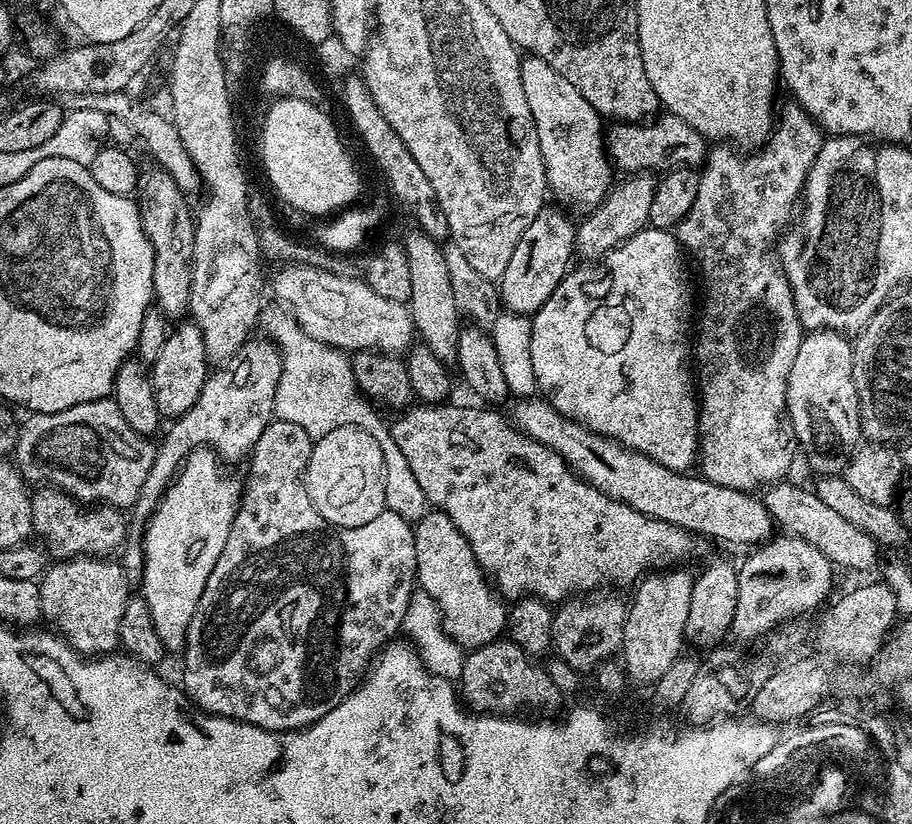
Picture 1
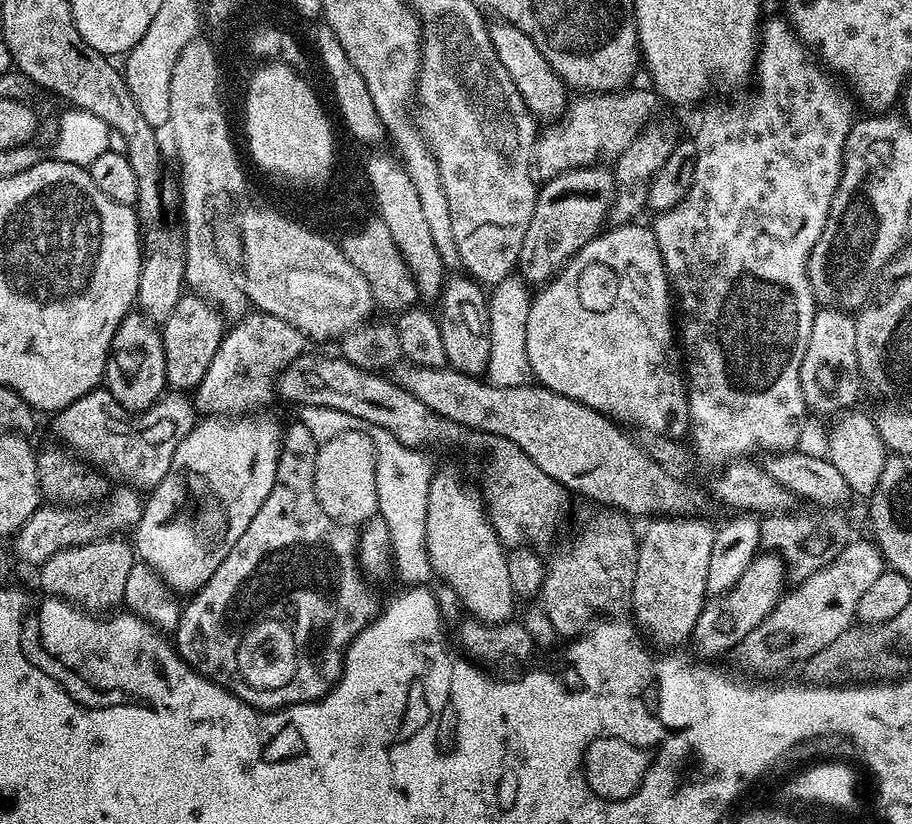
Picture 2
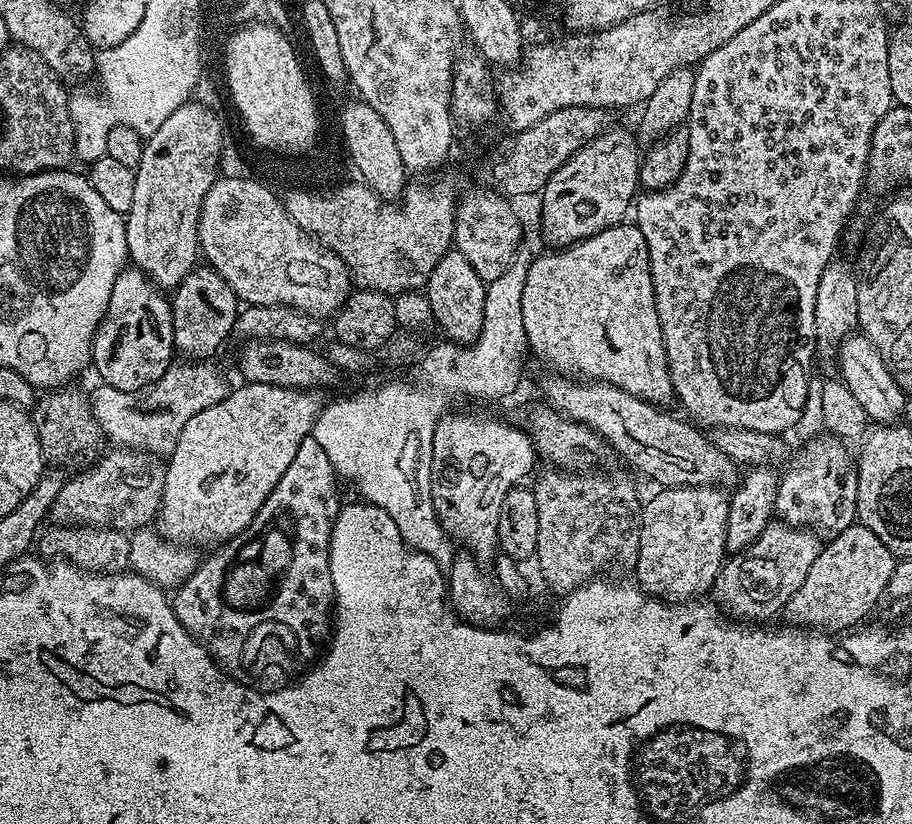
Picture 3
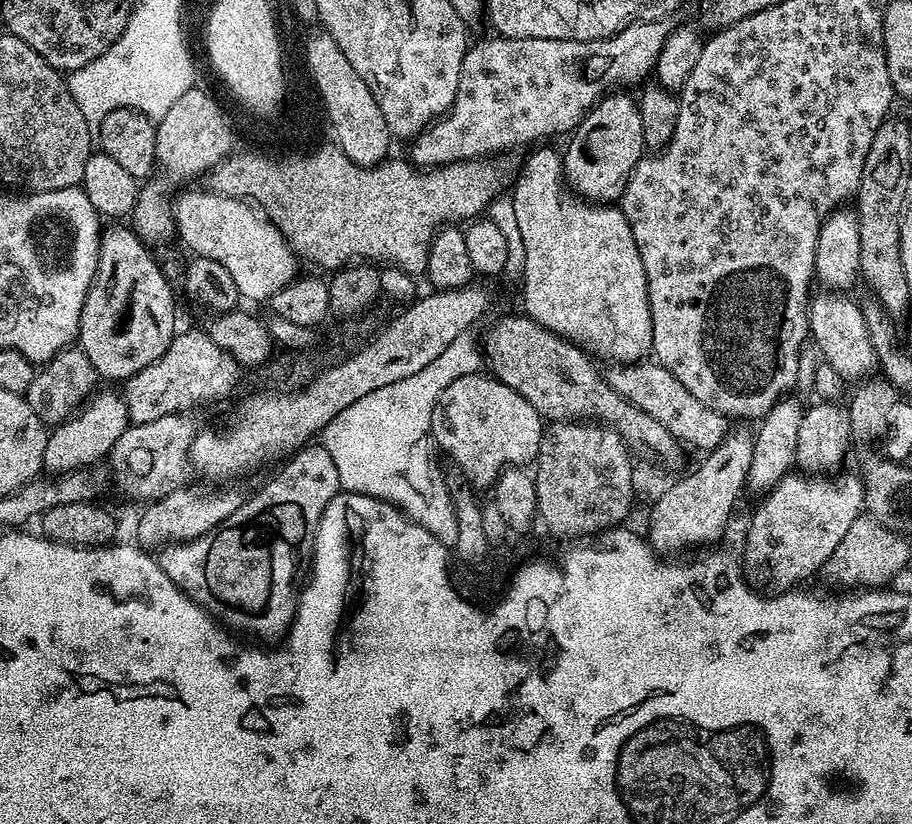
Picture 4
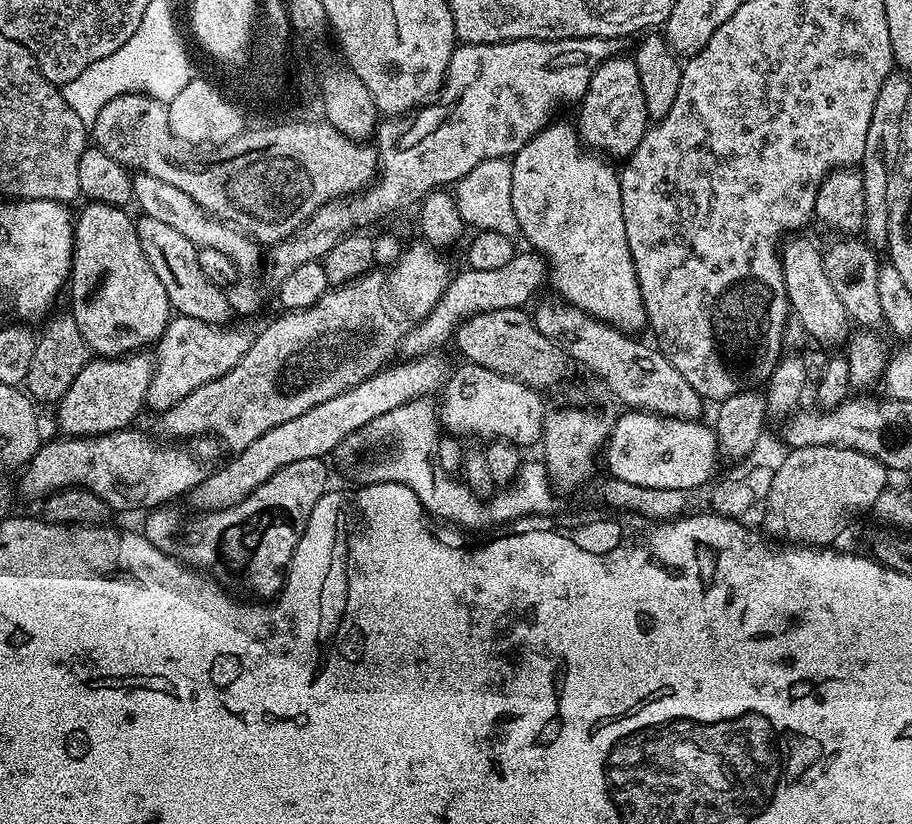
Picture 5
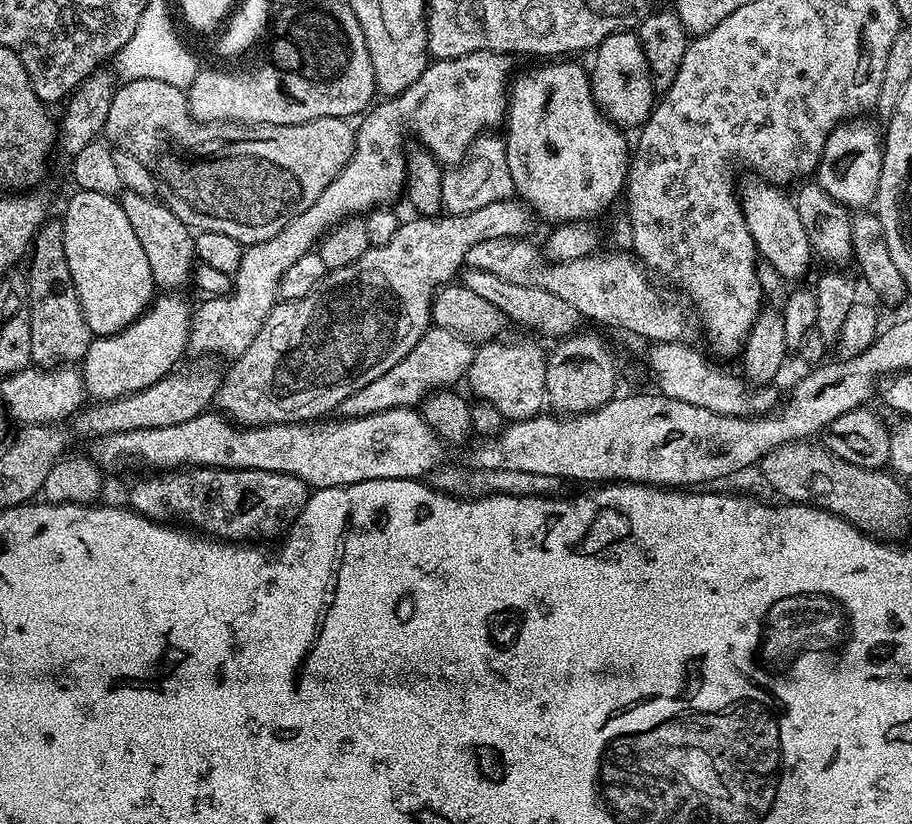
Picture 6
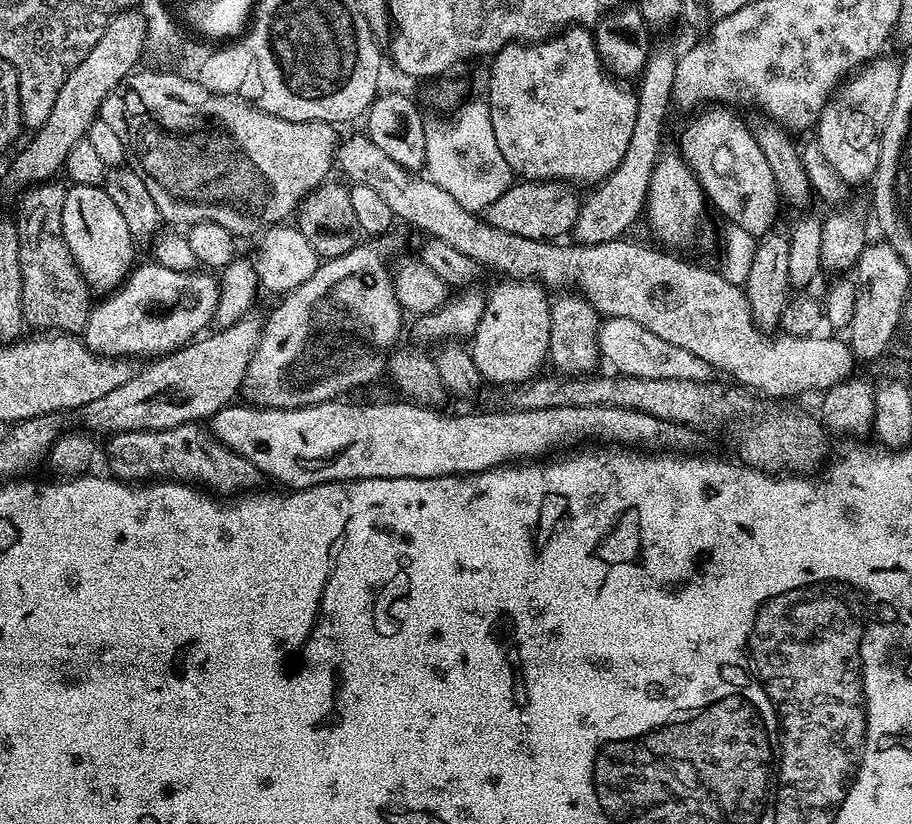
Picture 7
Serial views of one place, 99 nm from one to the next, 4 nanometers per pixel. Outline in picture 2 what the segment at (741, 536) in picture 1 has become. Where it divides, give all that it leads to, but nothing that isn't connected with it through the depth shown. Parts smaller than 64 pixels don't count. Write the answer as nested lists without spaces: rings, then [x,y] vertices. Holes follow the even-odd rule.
[[[405,363],[403,366],[397,367],[394,372],[394,379],[397,384],[400,384],[402,390],[414,394],[414,398],[418,398],[418,402],[430,406],[430,410],[434,410],[434,414],[438,414],[450,422],[458,422],[462,427],[469,430],[475,430],[475,428],[477,428],[477,433],[487,433],[489,436],[504,436],[510,442],[514,442],[539,468],[546,470],[546,474],[550,474],[550,478],[554,478],[554,482],[558,482],[563,488],[568,489],[569,493],[576,495],[577,492],[578,495],[585,496],[588,500],[593,500],[593,505],[615,508],[618,512],[627,512],[629,517],[632,518],[637,518],[636,516],[648,516],[647,518],[659,518],[662,516],[694,516],[697,514],[704,514],[704,511],[708,508],[710,496],[705,489],[704,493],[702,489],[695,488],[692,484],[687,484],[684,478],[673,474],[669,469],[662,467],[658,462],[654,462],[652,455],[641,447],[641,445],[639,448],[639,446],[623,432],[625,429],[621,427],[617,421],[613,420],[611,416],[604,416],[598,410],[594,410],[590,406],[582,406],[582,402],[574,402],[574,398],[566,398],[554,390],[543,388],[541,384],[529,382],[522,386],[494,386],[493,384],[485,382],[483,379],[467,376],[447,366],[442,368],[426,368],[410,363]]]

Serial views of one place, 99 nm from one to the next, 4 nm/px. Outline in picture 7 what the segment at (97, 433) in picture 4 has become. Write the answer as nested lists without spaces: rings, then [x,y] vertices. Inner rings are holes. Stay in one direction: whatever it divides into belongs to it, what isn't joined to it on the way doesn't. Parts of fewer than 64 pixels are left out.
[[[157,262],[142,264],[133,267],[132,271],[128,273],[128,279],[107,298],[101,299],[104,300],[101,304],[99,301],[93,307],[84,327],[82,339],[86,347],[97,356],[159,358],[174,351],[175,348],[183,348],[185,344],[192,343],[213,323],[220,297],[220,286],[215,275],[204,270],[186,273],[168,270]]]

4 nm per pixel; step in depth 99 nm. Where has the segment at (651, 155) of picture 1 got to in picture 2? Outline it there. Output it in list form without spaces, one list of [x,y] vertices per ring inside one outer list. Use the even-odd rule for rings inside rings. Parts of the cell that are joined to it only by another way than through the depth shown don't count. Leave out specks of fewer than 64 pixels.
[[[636,87],[623,92],[584,94],[573,104],[571,101],[564,115],[537,135],[532,155],[537,181],[552,180],[570,168],[591,168],[601,162],[615,162],[651,121],[648,119],[652,116],[652,103],[658,100],[655,91]]]

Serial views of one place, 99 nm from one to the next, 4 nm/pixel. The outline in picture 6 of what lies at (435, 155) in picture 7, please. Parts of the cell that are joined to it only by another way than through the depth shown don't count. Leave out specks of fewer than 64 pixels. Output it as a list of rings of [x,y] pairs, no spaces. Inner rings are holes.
[[[485,134],[475,140],[459,164],[449,167],[443,176],[442,194],[445,211],[449,215],[470,213],[491,202],[509,200],[515,188],[507,165],[505,144],[501,137]]]

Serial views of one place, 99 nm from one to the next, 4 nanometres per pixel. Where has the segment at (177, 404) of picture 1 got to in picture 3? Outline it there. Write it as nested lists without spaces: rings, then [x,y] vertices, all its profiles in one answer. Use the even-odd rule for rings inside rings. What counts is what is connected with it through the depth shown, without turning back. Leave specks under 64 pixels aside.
[[[197,266],[190,274],[186,274],[186,278],[182,278],[180,285],[171,293],[170,303],[174,349],[181,357],[207,361],[227,342],[228,335],[233,335],[238,301],[226,278],[222,278],[222,274],[212,267]]]

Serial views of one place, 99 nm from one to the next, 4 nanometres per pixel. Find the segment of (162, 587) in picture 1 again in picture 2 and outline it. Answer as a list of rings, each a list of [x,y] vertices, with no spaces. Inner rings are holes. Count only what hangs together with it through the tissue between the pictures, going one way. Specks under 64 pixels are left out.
[[[257,410],[243,416],[210,416],[201,419],[192,427],[190,434],[186,434],[186,438],[178,442],[178,450],[174,450],[174,462],[170,462],[170,474],[166,474],[166,478],[162,478],[162,482],[158,482],[158,486],[147,493],[144,513],[134,529],[134,535],[136,535],[134,551],[143,563],[149,564],[168,583],[173,592],[191,594],[202,586],[206,586],[206,582],[210,582],[214,570],[218,570],[218,566],[222,566],[222,561],[226,559],[226,554],[234,550],[234,542],[238,542],[238,538],[246,534],[246,526],[254,522],[254,514],[262,510],[262,502],[266,502],[270,490],[276,485],[276,471],[282,443],[282,424],[279,424],[274,417],[267,416],[266,413],[267,411]]]

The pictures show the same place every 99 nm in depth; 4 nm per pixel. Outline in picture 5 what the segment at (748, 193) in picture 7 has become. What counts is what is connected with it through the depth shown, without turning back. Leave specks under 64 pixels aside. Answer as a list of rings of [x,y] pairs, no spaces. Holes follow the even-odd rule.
[[[791,237],[781,249],[789,307],[801,319],[808,336],[813,341],[817,340],[817,345],[843,345],[850,335],[848,311],[842,304],[842,298],[838,298],[838,293],[834,290],[834,285],[830,283],[830,278],[826,278],[821,249],[816,248],[808,239],[802,237]]]

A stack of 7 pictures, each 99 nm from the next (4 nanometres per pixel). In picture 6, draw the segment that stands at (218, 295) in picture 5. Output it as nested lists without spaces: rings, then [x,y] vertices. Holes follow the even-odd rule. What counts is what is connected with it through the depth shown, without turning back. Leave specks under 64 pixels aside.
[[[124,190],[118,199],[122,210],[126,210],[126,219],[130,221],[138,242],[142,242],[142,251],[150,262],[150,274],[156,285],[164,290],[180,290],[184,283],[189,283],[197,263],[193,229],[187,228],[174,210],[167,208],[163,200],[153,195],[143,196]]]

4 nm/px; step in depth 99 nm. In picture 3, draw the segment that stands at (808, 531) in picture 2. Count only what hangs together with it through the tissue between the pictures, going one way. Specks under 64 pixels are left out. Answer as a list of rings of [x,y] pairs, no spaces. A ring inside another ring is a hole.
[[[821,434],[807,441],[803,447],[792,469],[780,476],[775,515],[793,528],[807,528],[820,534],[828,532],[829,537],[836,536],[857,523],[857,461],[853,453],[848,453],[844,449],[847,447],[831,434]]]

